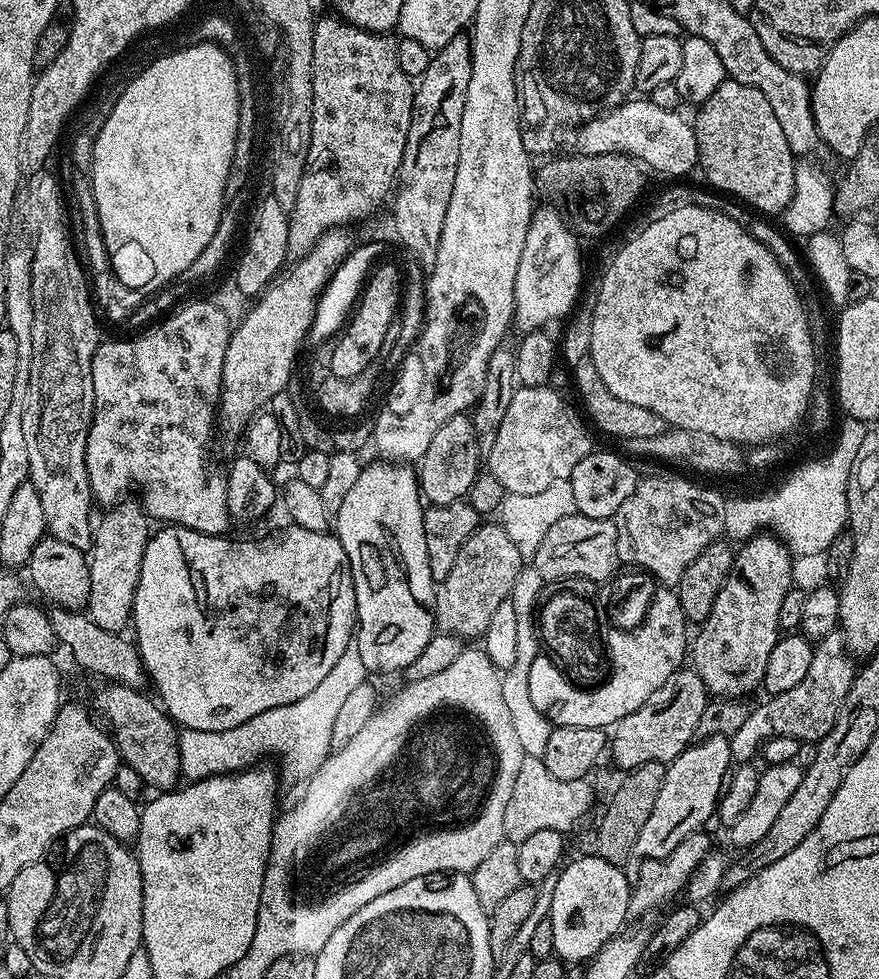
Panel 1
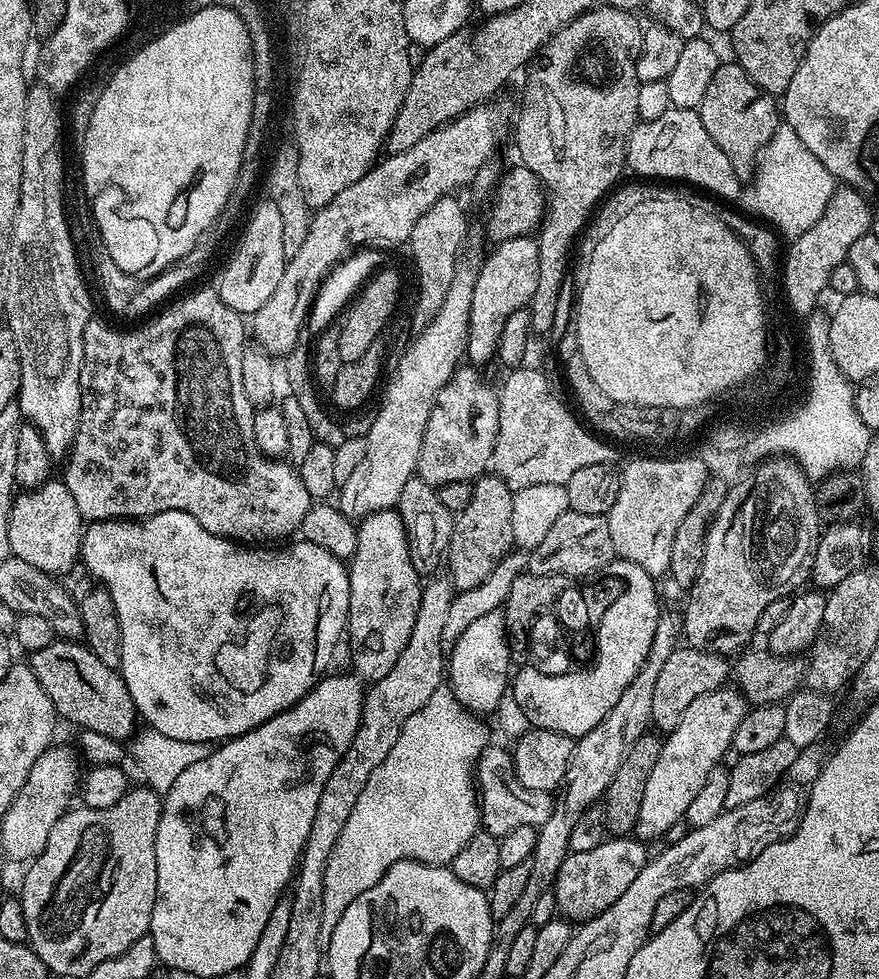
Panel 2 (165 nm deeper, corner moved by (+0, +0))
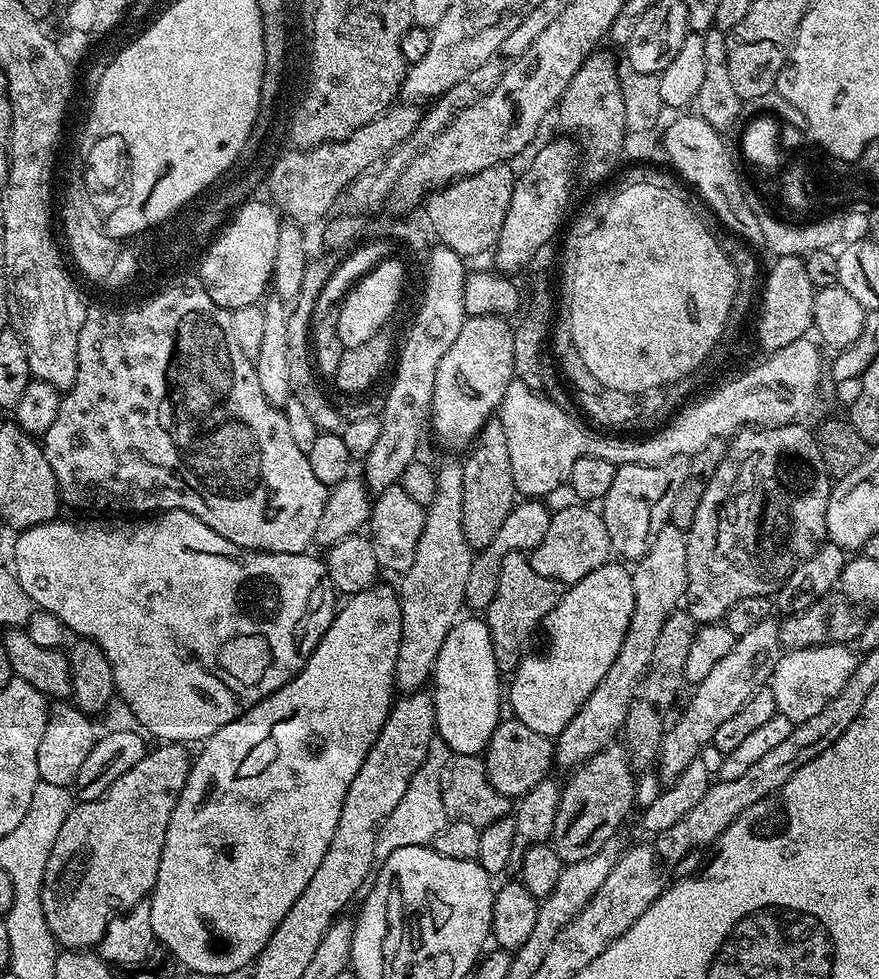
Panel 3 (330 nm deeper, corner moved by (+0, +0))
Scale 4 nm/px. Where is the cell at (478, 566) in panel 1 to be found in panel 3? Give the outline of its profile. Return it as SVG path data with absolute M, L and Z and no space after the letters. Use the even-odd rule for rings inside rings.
M499 418L484 424L474 443L467 449L468 457L462 460L462 530L468 545L474 550L490 546L498 534L502 522L510 514L518 500L514 470L510 470L510 449L506 443L506 430L502 430Z

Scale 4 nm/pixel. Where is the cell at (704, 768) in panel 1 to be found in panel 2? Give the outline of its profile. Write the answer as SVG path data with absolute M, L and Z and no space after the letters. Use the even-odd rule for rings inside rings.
M732 686L702 694L702 698L694 698L694 702L686 706L686 714L678 718L678 726L663 737L658 762L654 762L650 778L646 778L642 810L638 810L634 831L639 839L645 842L656 840L683 821L691 799L702 790L702 782L706 782L706 774L725 759L724 755L729 755L734 730L738 730L738 722L742 722L745 711L743 694Z

